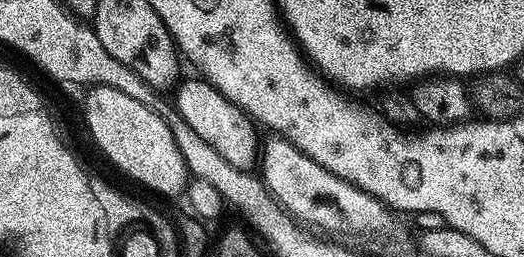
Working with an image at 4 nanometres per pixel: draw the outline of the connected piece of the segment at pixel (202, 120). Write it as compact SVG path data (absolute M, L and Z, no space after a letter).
M186 77L175 90L175 105L181 113L181 119L189 125L191 132L203 136L203 140L207 140L207 144L211 144L211 148L215 148L215 152L219 152L219 156L227 160L227 164L235 164L235 168L240 170L252 171L259 162L259 130L253 119L242 112L234 102L223 97L204 78L192 77Z

